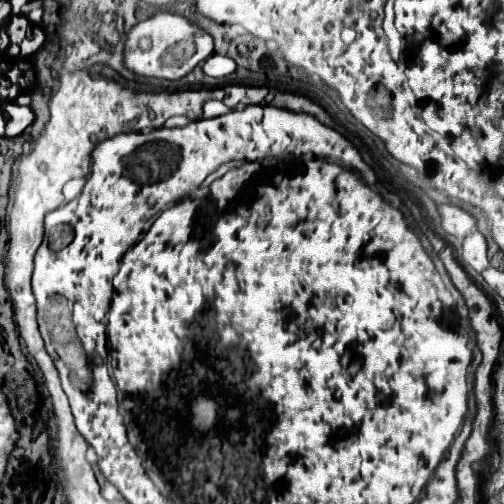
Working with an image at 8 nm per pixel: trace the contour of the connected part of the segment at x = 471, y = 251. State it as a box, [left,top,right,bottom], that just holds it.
[462,231,490,273]

